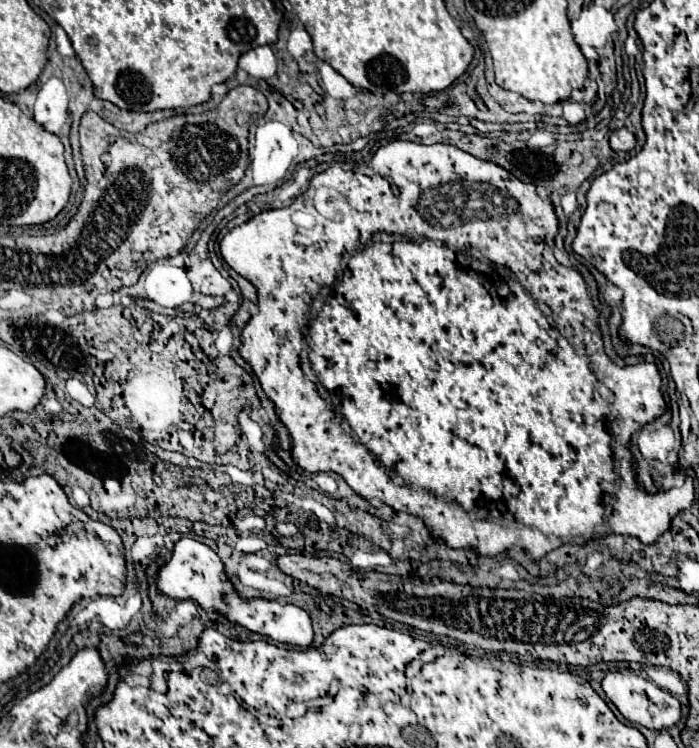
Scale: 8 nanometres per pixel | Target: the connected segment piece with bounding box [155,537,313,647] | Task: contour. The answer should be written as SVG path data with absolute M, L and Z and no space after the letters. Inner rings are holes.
M181 537L179 541L175 541L169 561L165 561L157 571L155 587L165 597L171 597L177 601L191 599L199 603L201 609L205 609L207 613L221 613L225 619L239 623L249 631L267 635L273 641L301 645L301 647L307 647L313 643L313 627L305 609L291 603L279 603L279 601L261 599L261 597L237 599L237 587L225 575L223 561L219 559L219 555L209 545L197 539Z

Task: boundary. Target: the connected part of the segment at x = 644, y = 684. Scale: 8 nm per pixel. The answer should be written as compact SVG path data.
M613 671L613 673L605 675L601 685L603 685L605 695L611 699L611 703L619 709L619 713L627 721L631 721L635 725L643 725L647 729L663 731L663 729L669 729L669 727L677 725L677 721L681 719L681 705L679 705L679 701L673 695L669 695L667 691L659 689L649 679L643 679L643 677L633 675L633 673Z

